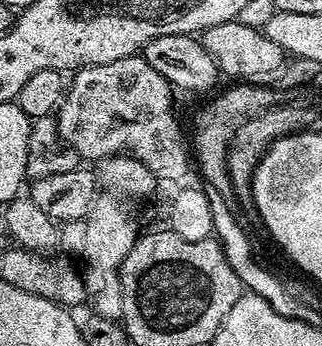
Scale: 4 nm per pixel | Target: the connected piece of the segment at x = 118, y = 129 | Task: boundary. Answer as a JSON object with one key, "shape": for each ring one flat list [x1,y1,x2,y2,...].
{"shape":[[141,55,117,59,104,65,88,65,80,68,66,86,63,102,57,110,59,138,68,149,79,154,84,162,98,163,104,157,127,154,135,157,160,181,179,181,193,169,193,153,189,148,185,129,175,118,175,101,171,98,173,87,164,77,157,75,153,67]]}

